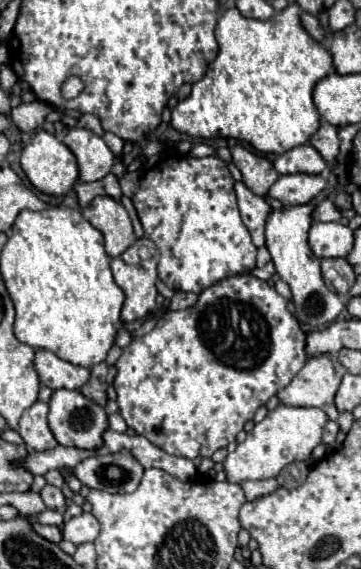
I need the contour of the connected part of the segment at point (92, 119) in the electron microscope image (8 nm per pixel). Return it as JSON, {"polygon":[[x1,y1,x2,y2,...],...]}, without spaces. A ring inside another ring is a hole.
{"polygon":[[83,114,83,116,79,118,77,126,81,126,81,128,89,128,89,130,91,130,93,134,97,134,97,136,103,136,103,134,105,134,105,130,101,128,101,122,99,122,97,116,93,116,93,114]]}

